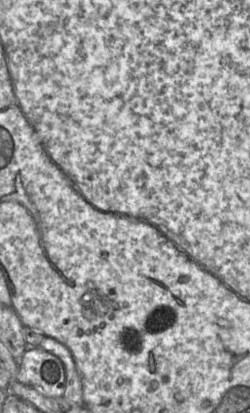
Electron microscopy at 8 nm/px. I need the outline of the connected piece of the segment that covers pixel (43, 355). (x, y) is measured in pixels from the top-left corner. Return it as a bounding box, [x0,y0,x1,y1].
[17,347,66,397]

